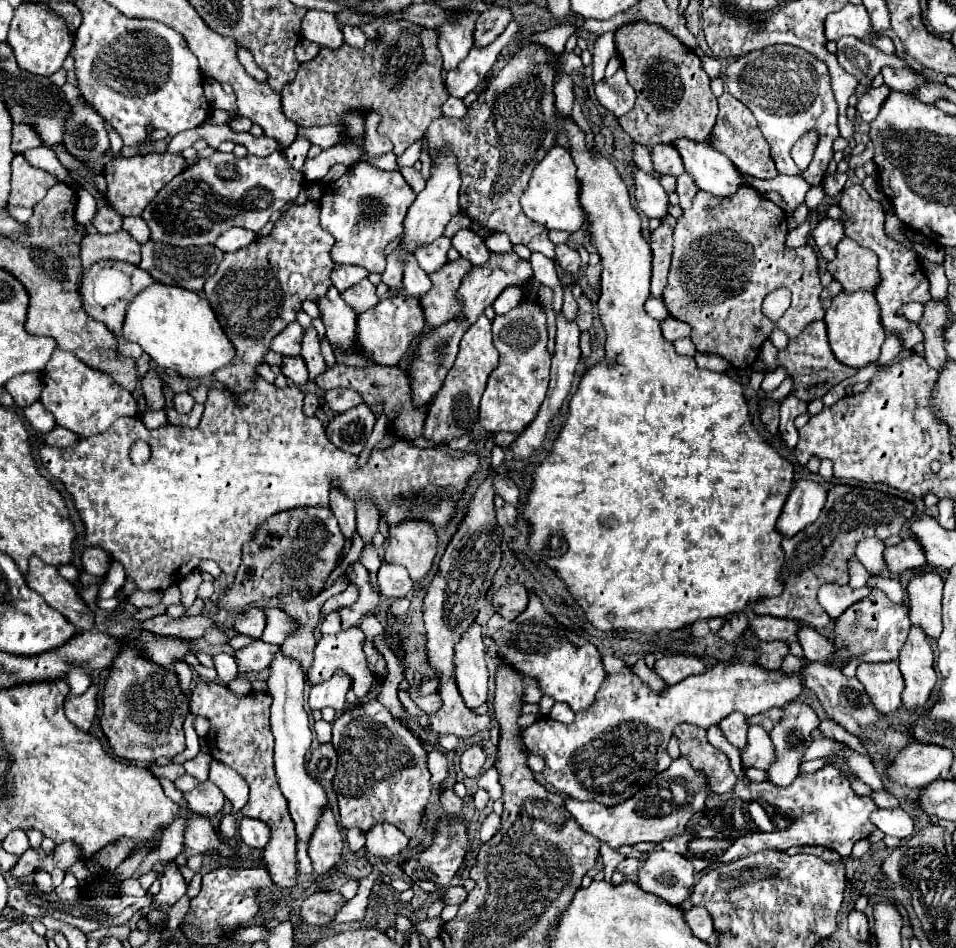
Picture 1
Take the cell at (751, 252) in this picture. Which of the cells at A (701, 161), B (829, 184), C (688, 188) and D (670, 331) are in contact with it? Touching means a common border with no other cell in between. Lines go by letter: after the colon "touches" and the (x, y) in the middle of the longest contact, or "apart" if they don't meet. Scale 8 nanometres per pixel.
A: touches (725, 196)
B: apart
C: touches (692, 201)
D: touches (684, 322)

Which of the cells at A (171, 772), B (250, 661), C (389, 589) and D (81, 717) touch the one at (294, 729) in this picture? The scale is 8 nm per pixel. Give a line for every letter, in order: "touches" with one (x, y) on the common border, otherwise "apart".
A: apart
B: touches (272, 657)
C: apart
D: apart

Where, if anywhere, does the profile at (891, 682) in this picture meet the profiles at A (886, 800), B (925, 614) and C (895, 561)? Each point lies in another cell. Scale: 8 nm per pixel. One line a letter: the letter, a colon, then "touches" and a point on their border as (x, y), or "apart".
A: apart
B: apart
C: apart

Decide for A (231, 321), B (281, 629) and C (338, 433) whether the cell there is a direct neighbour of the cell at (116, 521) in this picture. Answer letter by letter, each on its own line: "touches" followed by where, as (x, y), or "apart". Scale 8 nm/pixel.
A: touches (253, 386)
B: apart
C: touches (336, 445)

